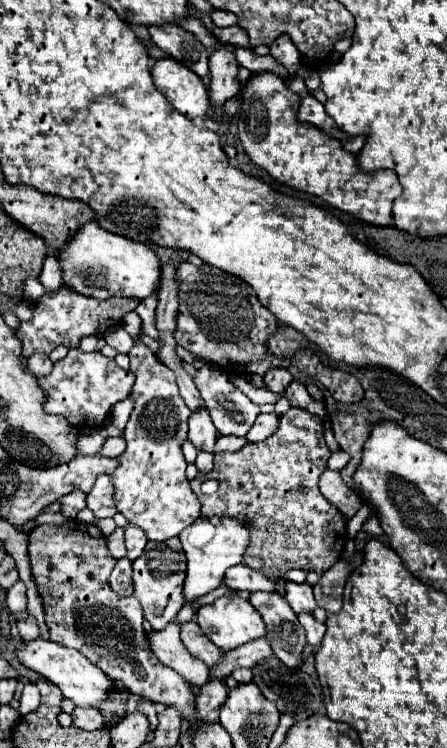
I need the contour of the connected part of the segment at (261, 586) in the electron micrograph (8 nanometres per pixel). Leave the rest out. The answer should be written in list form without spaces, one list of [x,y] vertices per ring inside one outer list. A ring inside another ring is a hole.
[[[237,564],[229,568],[225,574],[225,584],[233,590],[247,590],[247,592],[275,592],[275,588],[281,584],[283,578],[267,578],[261,570],[253,570],[245,564]]]

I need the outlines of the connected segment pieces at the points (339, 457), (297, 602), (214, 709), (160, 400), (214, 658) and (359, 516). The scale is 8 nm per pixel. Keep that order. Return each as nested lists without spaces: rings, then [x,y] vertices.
[[[335,450],[335,452],[331,454],[331,458],[327,460],[327,468],[331,468],[331,470],[341,470],[347,462],[349,462],[349,458],[345,456],[345,452]]]
[[[285,582],[285,598],[289,602],[289,606],[301,614],[301,612],[313,612],[315,610],[315,598],[313,598],[313,590],[307,582],[303,584],[295,584],[295,582]]]
[[[211,680],[209,684],[199,688],[197,694],[197,708],[201,708],[201,716],[205,716],[205,720],[219,720],[219,708],[223,706],[223,702],[227,700],[227,688],[223,684],[223,680]]]
[[[135,338],[135,346],[129,350],[127,354],[131,358],[131,372],[135,374],[135,384],[133,390],[129,394],[129,398],[135,402],[135,408],[129,416],[127,428],[123,432],[123,438],[127,442],[125,452],[117,458],[119,466],[115,468],[115,472],[111,474],[113,486],[115,486],[115,506],[117,510],[127,518],[129,524],[135,524],[139,528],[145,530],[149,540],[169,540],[171,536],[179,536],[179,532],[193,524],[193,520],[199,518],[199,500],[193,494],[193,490],[189,488],[189,480],[185,476],[185,468],[187,462],[183,458],[181,446],[187,440],[187,418],[191,414],[191,410],[187,408],[187,404],[181,400],[179,390],[177,390],[177,382],[175,382],[175,374],[157,360],[157,356],[139,342],[139,338]]]
[[[195,620],[187,622],[181,626],[181,640],[185,644],[185,648],[189,648],[189,652],[193,652],[193,656],[201,656],[201,660],[205,660],[205,664],[209,666],[219,666],[225,650],[217,648],[197,626]]]
[[[364,504],[360,511],[358,511],[349,521],[347,524],[347,532],[348,532],[348,536],[351,539],[354,539],[355,536],[362,530],[362,526],[365,522],[365,520],[367,520],[367,518],[369,518],[370,516],[372,516],[372,512],[369,511],[372,510],[370,508],[370,506],[367,506],[367,504]]]

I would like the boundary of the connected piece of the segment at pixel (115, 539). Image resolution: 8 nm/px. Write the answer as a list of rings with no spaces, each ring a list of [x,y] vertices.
[[[115,528],[115,532],[107,538],[107,544],[109,544],[109,550],[113,550],[113,556],[119,560],[123,558],[127,552],[125,552],[125,538],[123,538],[123,528]]]

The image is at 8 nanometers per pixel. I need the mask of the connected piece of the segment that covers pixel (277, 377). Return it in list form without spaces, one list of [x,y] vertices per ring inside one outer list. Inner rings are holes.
[[[271,368],[271,370],[263,376],[263,380],[265,380],[265,384],[267,384],[269,390],[281,394],[281,392],[285,390],[285,386],[293,380],[293,376],[291,376],[289,370],[285,370],[285,368]]]

